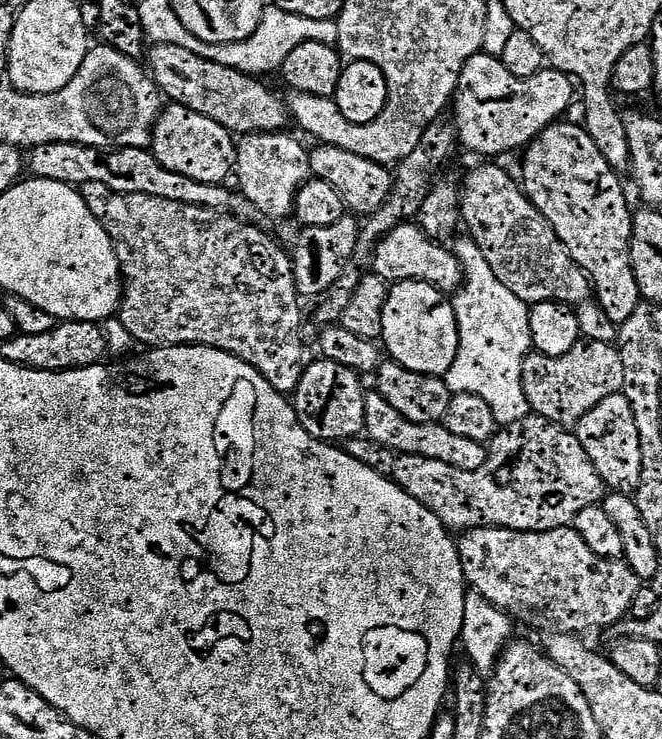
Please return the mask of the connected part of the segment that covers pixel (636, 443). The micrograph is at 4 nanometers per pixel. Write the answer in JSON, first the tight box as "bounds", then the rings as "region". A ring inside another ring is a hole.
{"bounds":[574,394,642,490],"region":[[[623,394],[602,398],[591,410],[575,421],[574,433],[594,470],[609,489],[628,490],[639,481],[642,466],[640,435],[634,410]]]}

